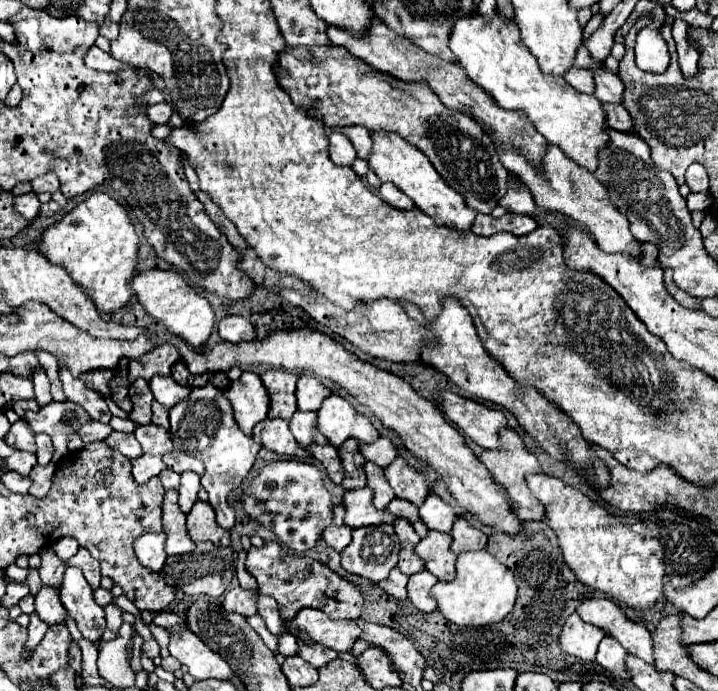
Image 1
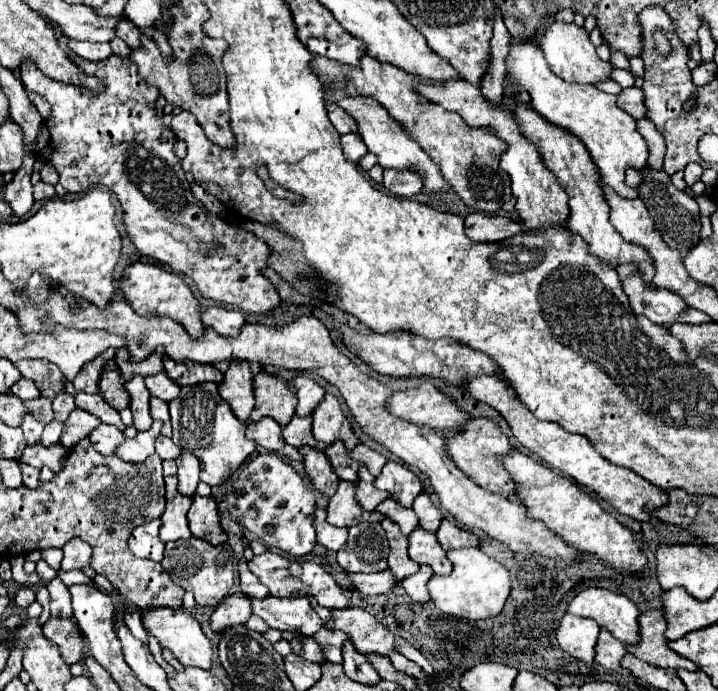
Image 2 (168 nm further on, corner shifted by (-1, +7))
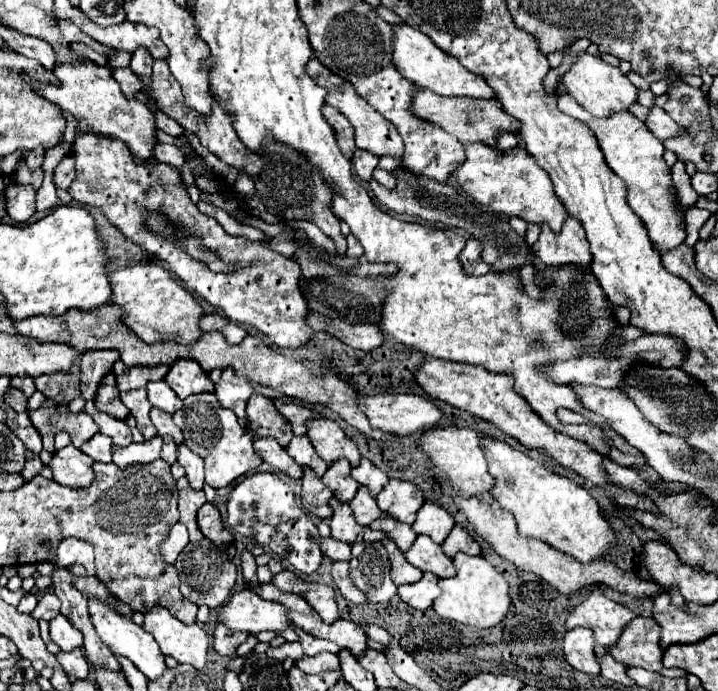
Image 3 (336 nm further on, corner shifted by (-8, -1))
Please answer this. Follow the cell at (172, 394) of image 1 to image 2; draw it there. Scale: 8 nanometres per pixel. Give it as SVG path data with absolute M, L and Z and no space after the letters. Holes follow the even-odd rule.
M165 373L145 377L145 385L153 397L159 397L163 401L171 401L179 395L179 385L173 383Z

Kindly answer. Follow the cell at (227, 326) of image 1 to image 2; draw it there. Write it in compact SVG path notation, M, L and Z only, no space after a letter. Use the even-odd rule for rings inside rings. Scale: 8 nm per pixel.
M209 307L201 313L201 321L207 327L213 327L219 335L224 337L237 337L241 327L245 325L245 316L239 309L221 309Z

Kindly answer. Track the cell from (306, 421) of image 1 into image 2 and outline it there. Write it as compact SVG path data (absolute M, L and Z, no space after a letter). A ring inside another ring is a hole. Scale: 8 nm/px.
M293 417L289 421L289 425L281 431L281 437L287 445L293 445L293 447L303 447L303 445L309 445L317 451L323 451L327 445L321 445L319 441L313 439L313 433L311 433L311 419L309 417Z

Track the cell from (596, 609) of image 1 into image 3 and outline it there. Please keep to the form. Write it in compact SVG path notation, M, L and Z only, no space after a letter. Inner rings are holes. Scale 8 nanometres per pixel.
M592 593L584 603L580 603L568 617L566 629L574 627L590 627L594 631L594 639L598 645L610 647L620 639L624 627L632 621L634 611L628 607L610 601L600 593Z

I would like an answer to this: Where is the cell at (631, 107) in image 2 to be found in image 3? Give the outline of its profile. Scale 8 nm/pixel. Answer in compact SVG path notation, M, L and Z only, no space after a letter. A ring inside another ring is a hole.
M650 107L650 113L646 117L646 127L658 137L658 139L668 139L678 135L682 129L676 125L676 121L672 121L672 117L662 109L662 107Z

